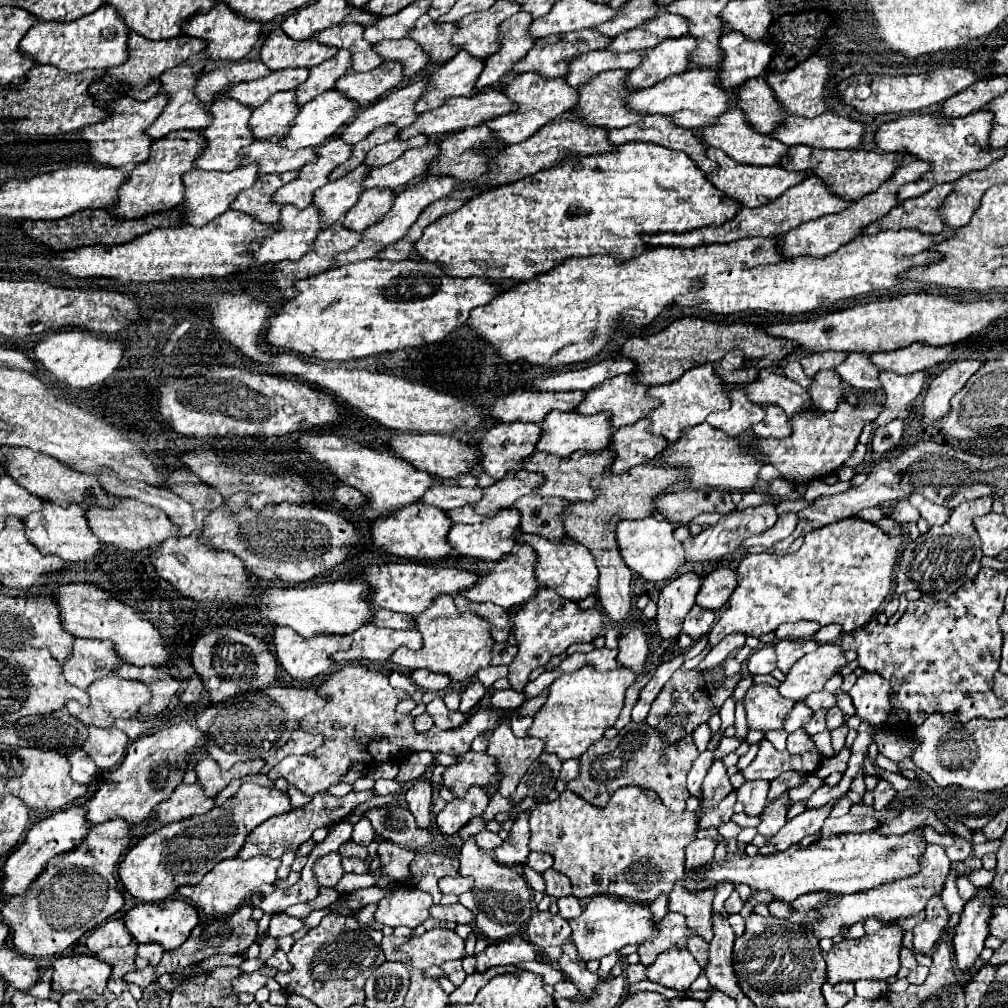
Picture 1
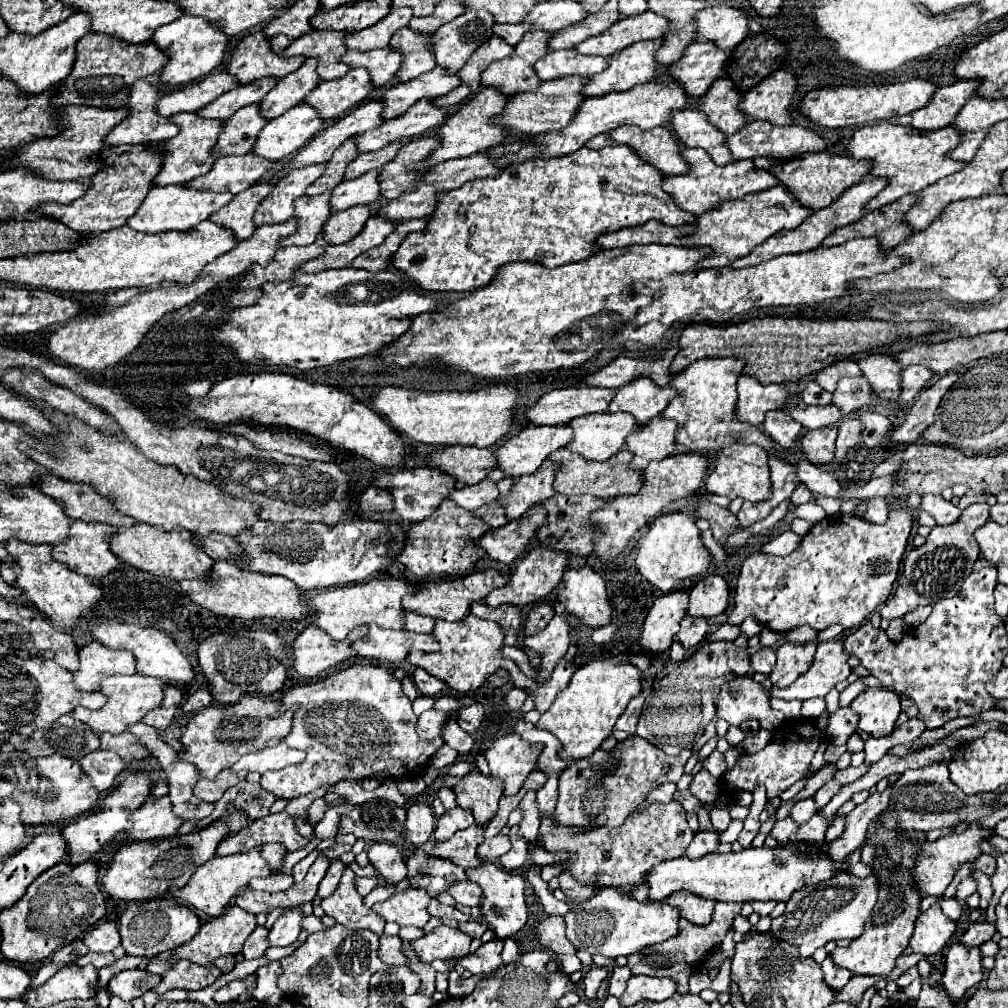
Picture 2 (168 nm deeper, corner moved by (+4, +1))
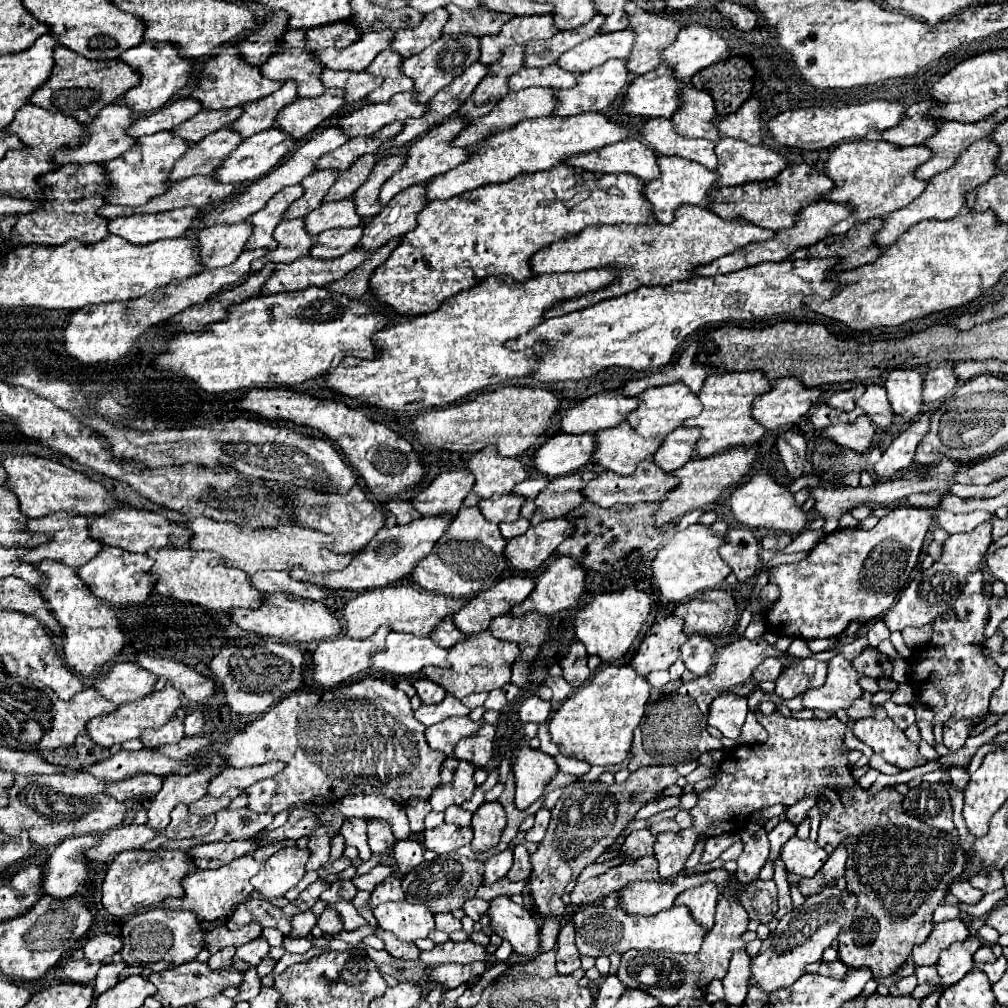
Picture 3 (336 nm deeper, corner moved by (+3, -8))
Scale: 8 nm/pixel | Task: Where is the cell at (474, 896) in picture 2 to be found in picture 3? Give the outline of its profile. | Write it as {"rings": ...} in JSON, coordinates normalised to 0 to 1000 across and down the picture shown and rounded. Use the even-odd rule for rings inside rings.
{"rings":[[[470,890],[470,892],[464,892],[464,896],[460,896],[458,902],[462,904],[464,910],[468,910],[470,914],[474,914],[474,912],[484,904],[484,894]]]}

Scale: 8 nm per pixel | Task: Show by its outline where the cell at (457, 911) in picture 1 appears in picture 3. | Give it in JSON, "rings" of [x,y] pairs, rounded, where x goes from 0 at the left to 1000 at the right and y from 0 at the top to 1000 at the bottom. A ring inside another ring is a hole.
{"rings":[[[433,906],[433,908],[431,908],[431,912],[433,912],[433,922],[437,922],[437,924],[448,926],[448,924],[458,922],[456,912],[450,912],[446,906]]]}

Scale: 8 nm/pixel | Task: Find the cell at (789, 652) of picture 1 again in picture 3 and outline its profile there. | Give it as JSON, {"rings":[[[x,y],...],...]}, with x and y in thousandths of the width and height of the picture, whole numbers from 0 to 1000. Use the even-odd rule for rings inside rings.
{"rings":[[[806,652],[794,654],[790,660],[780,660],[770,674],[770,689],[774,693],[786,693],[796,689],[800,684],[813,682],[819,676],[819,656],[810,656]]]}

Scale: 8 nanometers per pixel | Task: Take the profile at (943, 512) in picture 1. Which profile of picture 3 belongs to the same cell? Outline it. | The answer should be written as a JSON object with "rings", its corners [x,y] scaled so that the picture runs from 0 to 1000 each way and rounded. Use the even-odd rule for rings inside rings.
{"rings":[[[931,503],[927,509],[929,509],[931,523],[935,523],[940,529],[958,529],[958,527],[964,527],[974,517],[982,517],[984,515],[980,507],[964,507],[964,509],[946,511],[946,509],[937,507],[937,505]]]}

